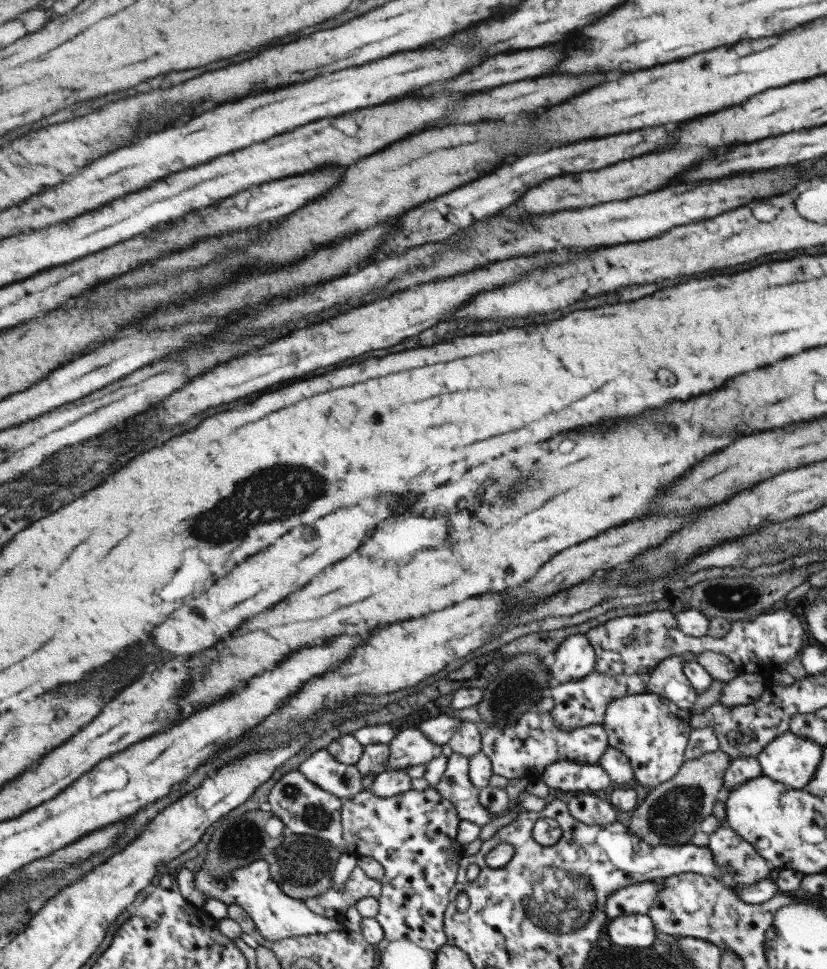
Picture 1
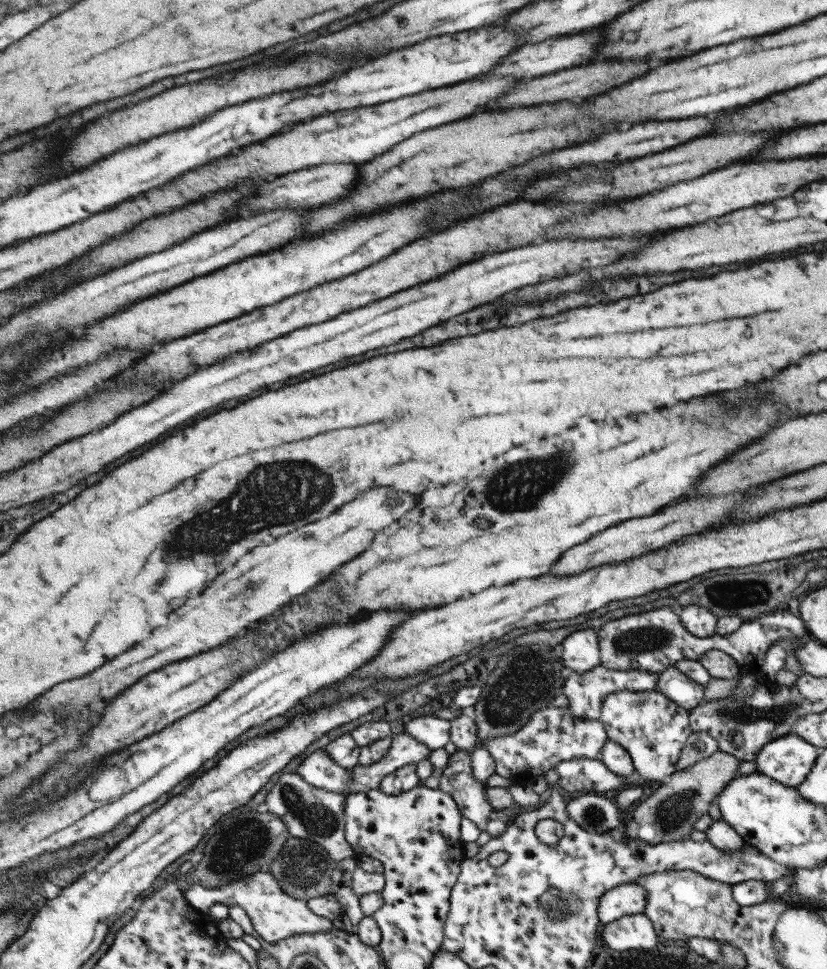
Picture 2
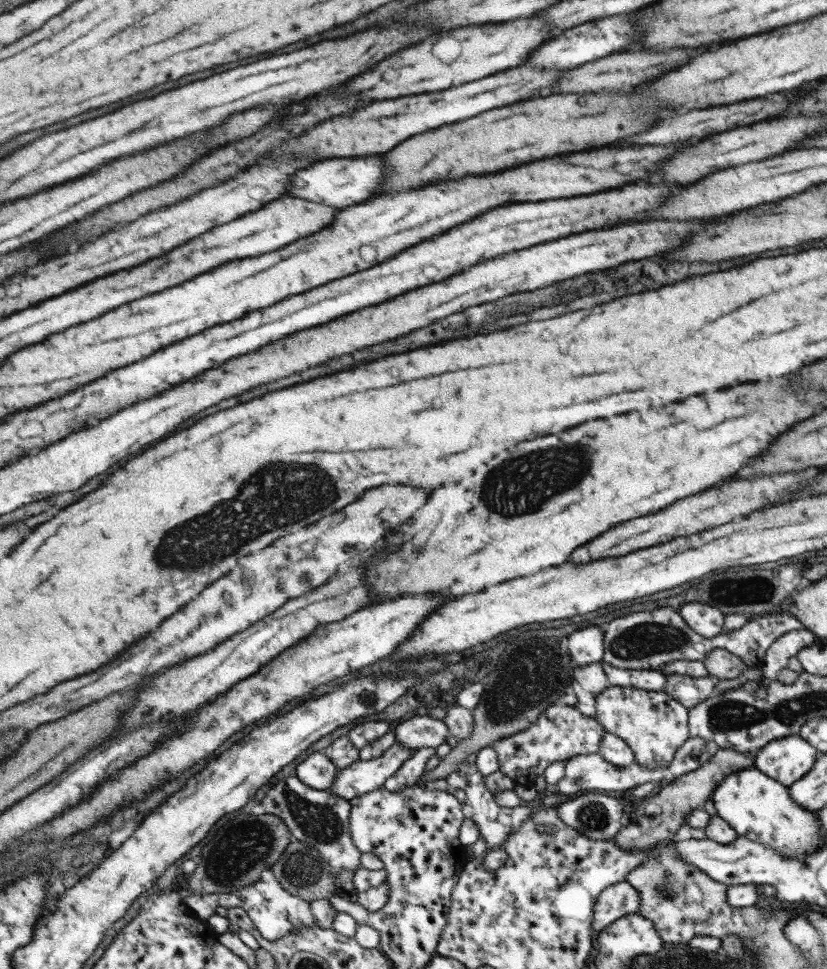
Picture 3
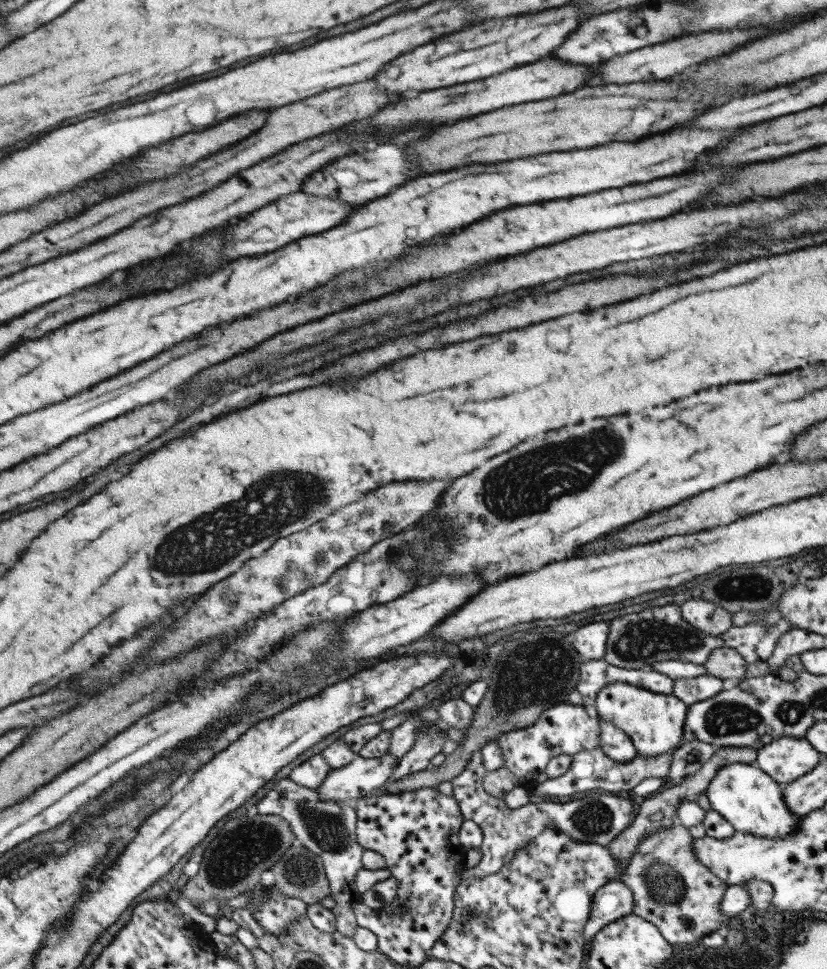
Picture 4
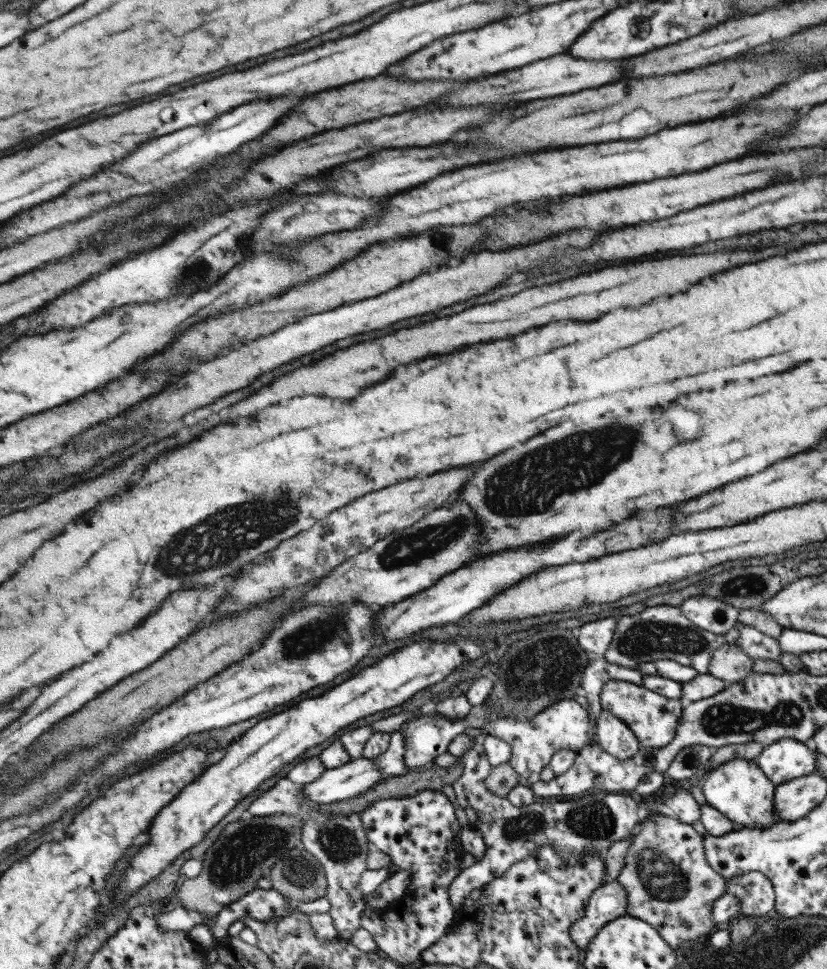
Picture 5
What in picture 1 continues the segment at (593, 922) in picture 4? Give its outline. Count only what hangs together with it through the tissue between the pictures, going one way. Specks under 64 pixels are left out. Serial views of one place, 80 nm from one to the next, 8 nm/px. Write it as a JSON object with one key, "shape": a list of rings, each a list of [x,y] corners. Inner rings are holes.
{"shape":[[[659,880],[630,884],[612,892],[605,903],[604,913],[608,921],[626,913],[646,914],[651,908],[658,890],[662,888]]]}

